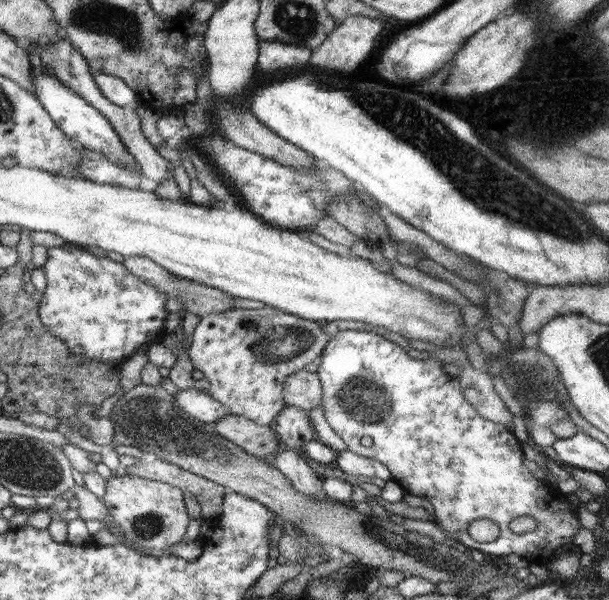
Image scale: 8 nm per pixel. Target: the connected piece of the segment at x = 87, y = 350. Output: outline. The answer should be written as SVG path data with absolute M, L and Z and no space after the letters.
M66 244L47 248L47 261L41 269L47 278L47 287L38 302L41 321L48 327L48 332L66 343L73 353L102 362L122 364L146 344L158 343L158 336L169 334L164 328L164 320L169 314L165 307L167 296L134 276L122 263L108 257L98 257L86 248Z

